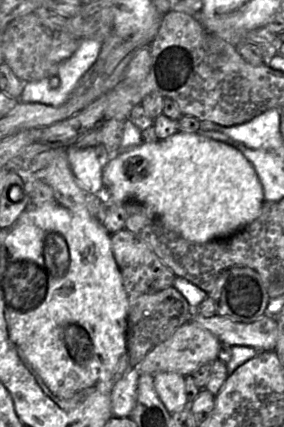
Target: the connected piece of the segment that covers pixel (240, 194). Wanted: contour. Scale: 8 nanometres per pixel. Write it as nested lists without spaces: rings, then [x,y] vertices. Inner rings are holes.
[[[178,132],[164,140],[120,150],[104,165],[102,178],[103,196],[124,203],[135,200],[146,206],[166,229],[198,243],[231,237],[259,215],[265,200],[256,171],[239,151],[196,132]]]

